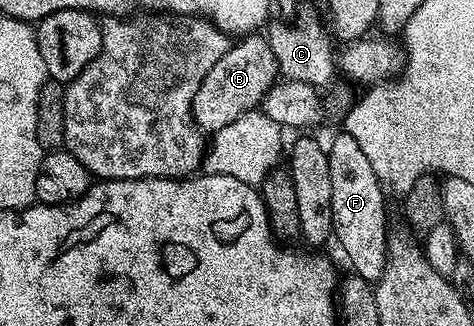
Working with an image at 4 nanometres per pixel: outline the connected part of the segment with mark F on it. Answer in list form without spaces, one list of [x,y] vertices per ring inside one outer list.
[[[347,131],[338,132],[338,136],[327,144],[331,166],[332,239],[335,244],[337,240],[342,254],[349,259],[350,269],[365,280],[375,282],[383,274],[387,262],[391,231],[390,225],[385,225],[387,192],[375,170],[371,170],[371,162],[367,162],[367,154],[363,154],[359,142],[355,142]]]

